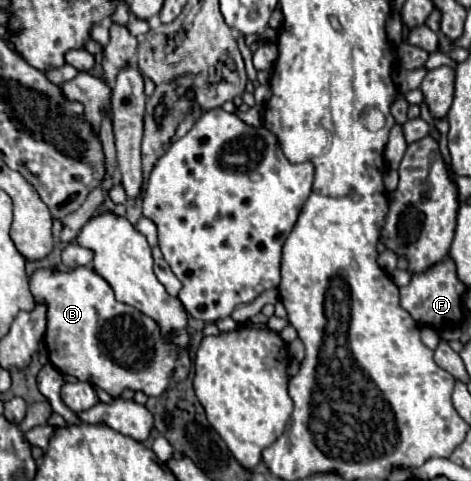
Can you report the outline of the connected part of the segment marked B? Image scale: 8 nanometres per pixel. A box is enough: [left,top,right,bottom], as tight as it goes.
[30,269,188,399]

